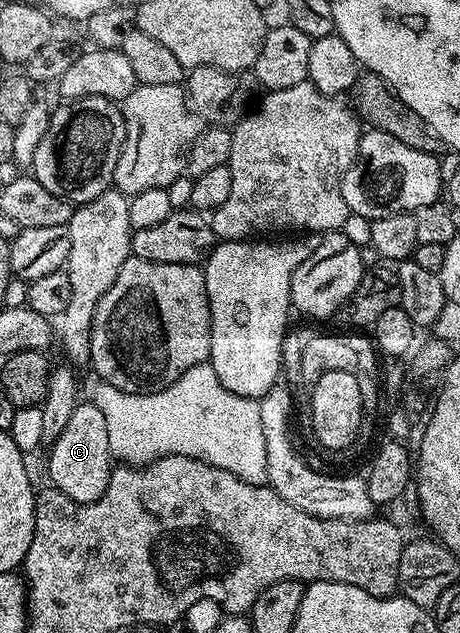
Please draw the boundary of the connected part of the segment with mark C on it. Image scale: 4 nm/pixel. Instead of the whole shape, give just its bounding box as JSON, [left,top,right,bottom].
[46,401,112,503]

